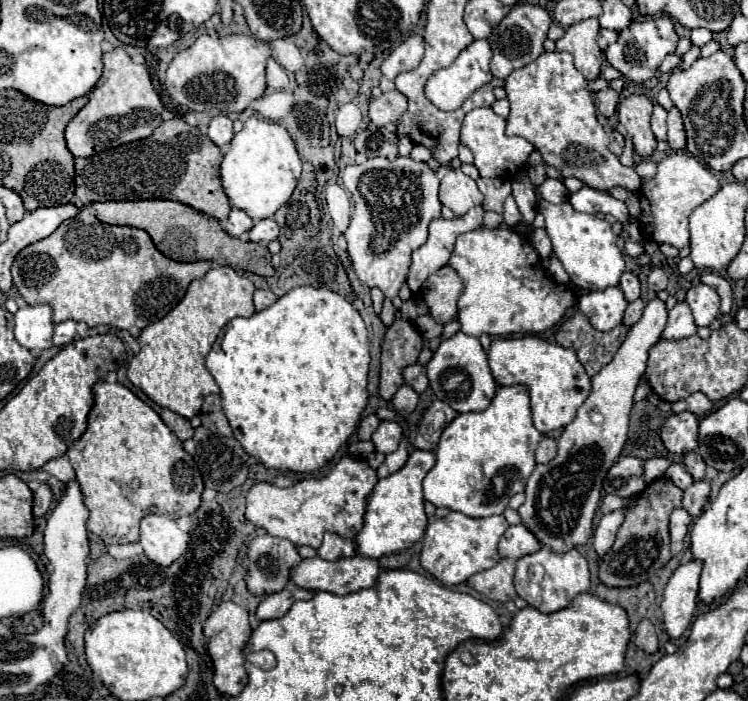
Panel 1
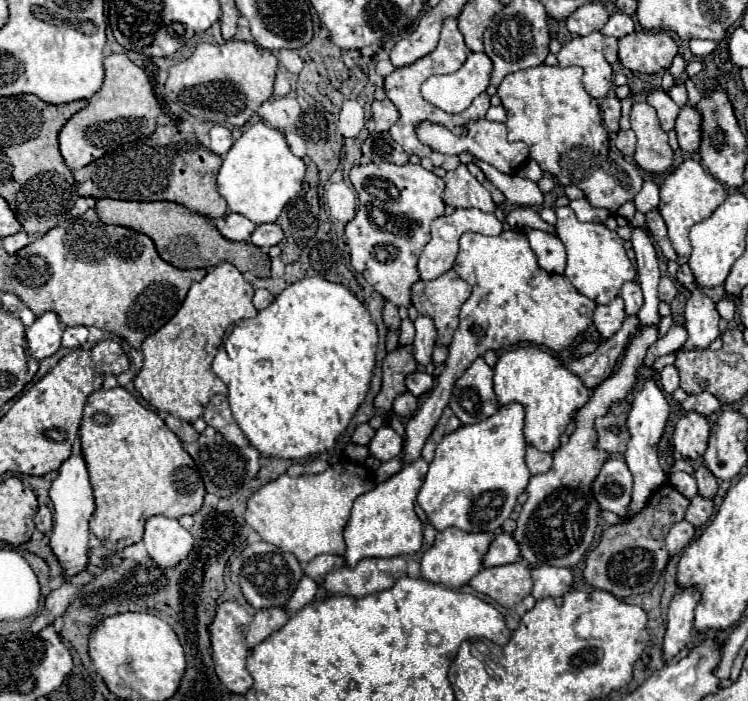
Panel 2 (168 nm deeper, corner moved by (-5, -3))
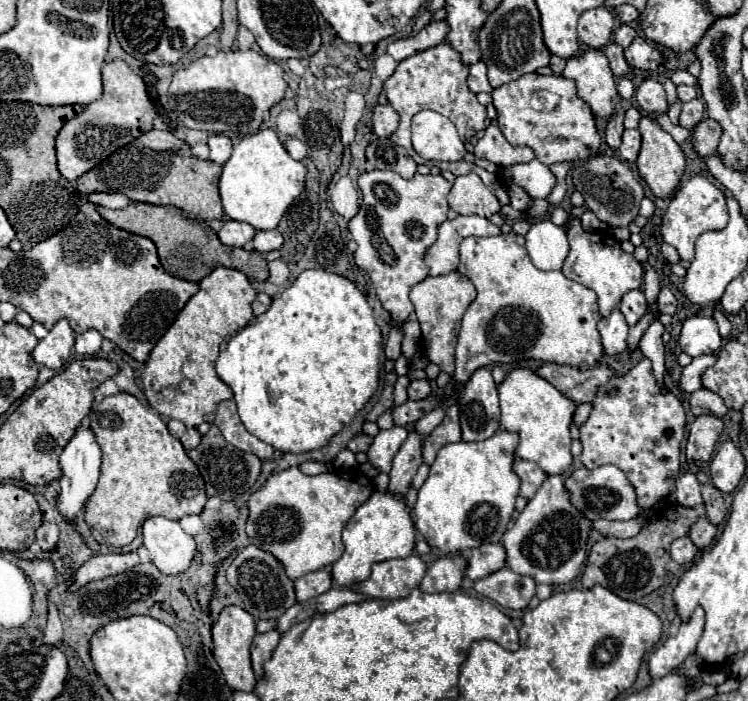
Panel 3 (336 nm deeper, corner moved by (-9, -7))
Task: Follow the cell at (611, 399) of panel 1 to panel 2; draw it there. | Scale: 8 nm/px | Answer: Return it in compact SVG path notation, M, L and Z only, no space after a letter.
M659 326L655 328L639 328L623 358L619 368L593 388L589 402L575 416L575 432L569 436L567 444L561 444L553 454L553 466L545 474L535 474L527 486L527 502L517 520L517 530L513 532L515 540L521 548L521 560L527 564L549 564L549 566L575 566L583 554L589 550L597 520L599 520L599 504L591 492L593 480L599 474L599 468L611 458L609 452L597 448L595 436L595 418L611 412L611 404L619 404L619 400L627 400L629 392L637 384L637 372L645 362L647 348L659 338Z

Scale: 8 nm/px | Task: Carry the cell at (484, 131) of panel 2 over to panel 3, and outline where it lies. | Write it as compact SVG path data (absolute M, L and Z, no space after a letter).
M491 124L483 138L479 138L479 142L473 148L473 154L477 158L487 158L489 162L497 164L497 166L513 166L519 162L531 162L535 158L535 154L531 152L531 148L527 146L511 146L507 142L507 138L501 134L497 124Z

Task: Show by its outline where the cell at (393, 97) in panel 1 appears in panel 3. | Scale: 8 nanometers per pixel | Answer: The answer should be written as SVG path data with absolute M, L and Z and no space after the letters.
M375 106L373 110L373 132L379 138L389 138L399 128L399 114L389 106Z

